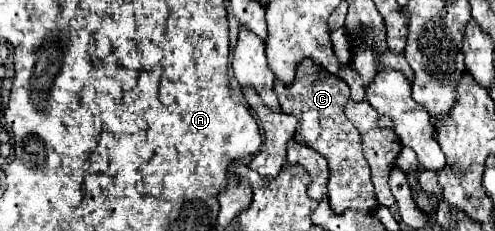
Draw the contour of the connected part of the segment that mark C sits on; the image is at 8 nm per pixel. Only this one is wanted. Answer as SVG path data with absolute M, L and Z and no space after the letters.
M303 61L297 67L293 85L283 85L281 81L275 81L275 93L279 97L281 109L299 117L295 141L319 151L329 163L327 189L333 213L341 215L347 209L375 209L379 203L373 193L371 171L363 155L363 141L359 137L359 131L343 113L343 107L349 101L349 85L341 77L323 69L321 65L315 65L313 61Z

